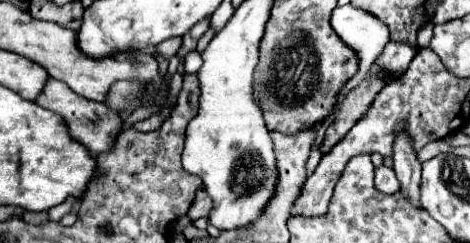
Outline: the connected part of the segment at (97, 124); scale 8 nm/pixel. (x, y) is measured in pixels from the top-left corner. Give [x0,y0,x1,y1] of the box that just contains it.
[36,78,122,154]

